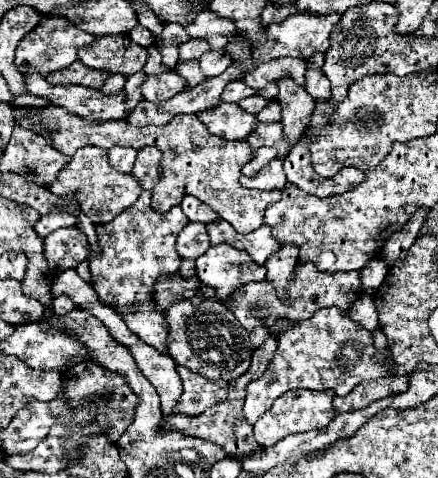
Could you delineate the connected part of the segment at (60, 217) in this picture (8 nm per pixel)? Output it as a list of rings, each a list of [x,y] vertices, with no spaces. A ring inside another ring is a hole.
[[[52,211],[48,215],[42,215],[34,227],[34,231],[40,235],[40,237],[46,237],[48,233],[60,229],[60,227],[70,227],[70,225],[76,225],[76,217],[66,213],[66,211]]]

